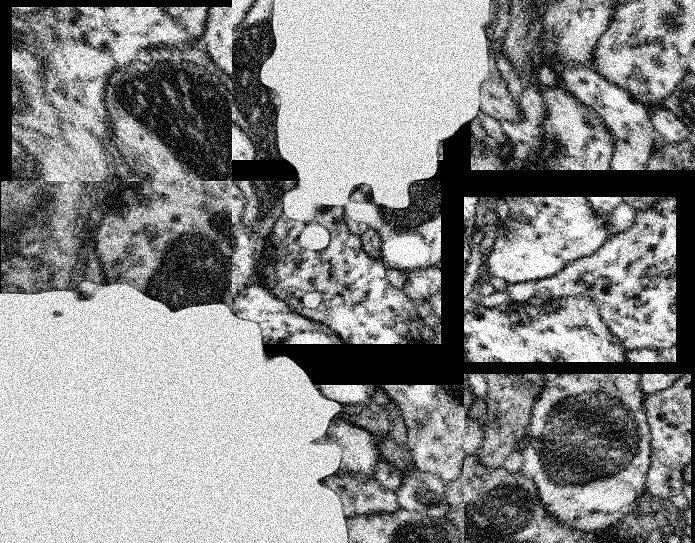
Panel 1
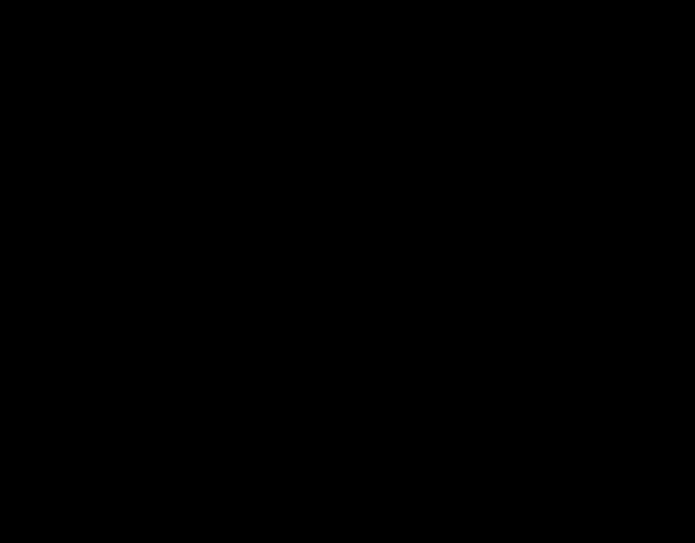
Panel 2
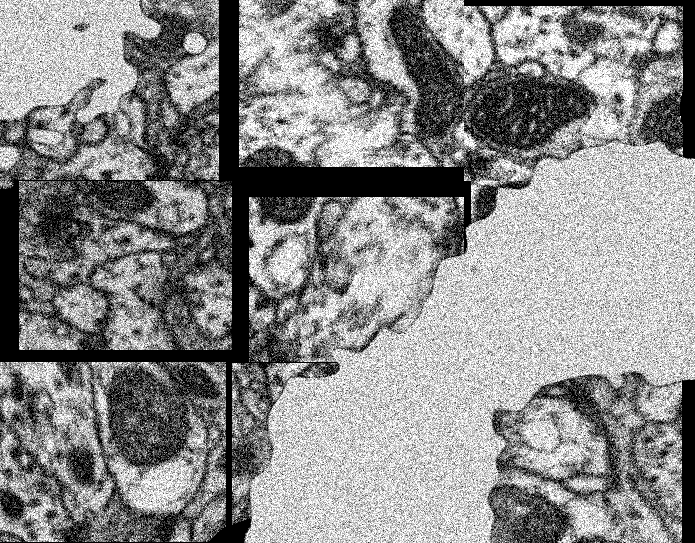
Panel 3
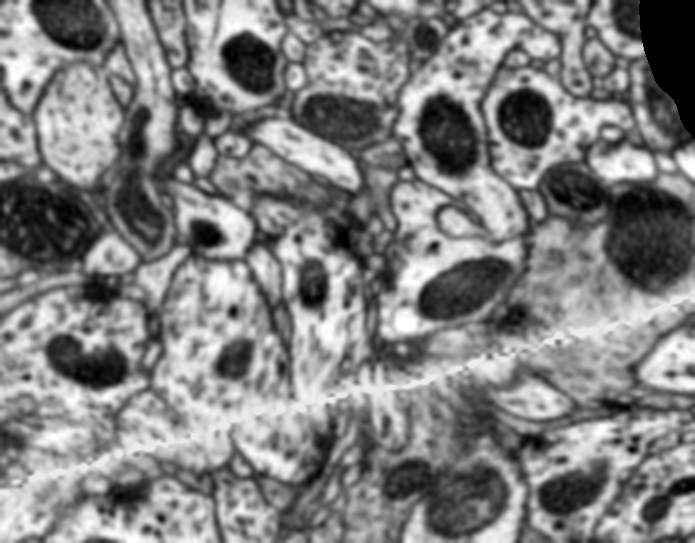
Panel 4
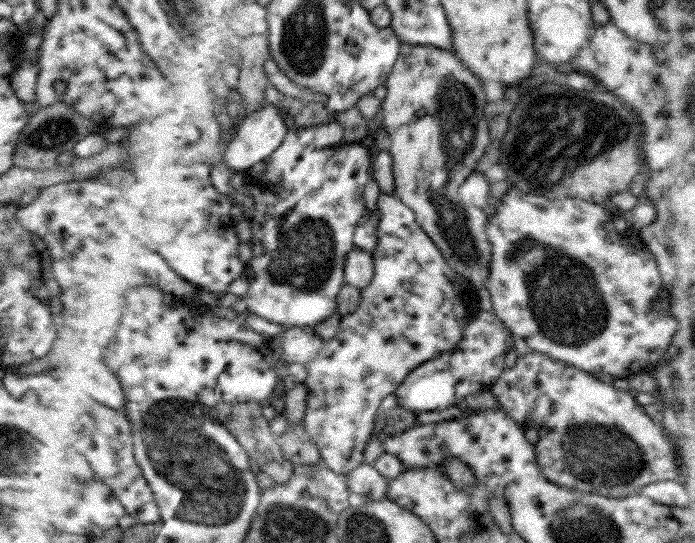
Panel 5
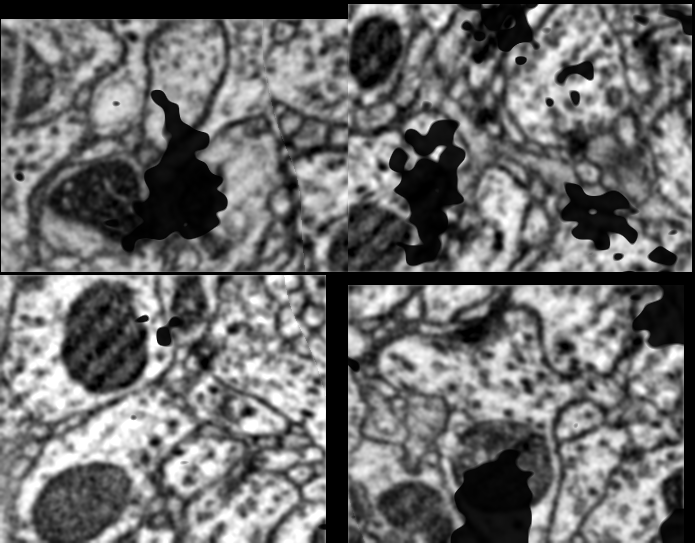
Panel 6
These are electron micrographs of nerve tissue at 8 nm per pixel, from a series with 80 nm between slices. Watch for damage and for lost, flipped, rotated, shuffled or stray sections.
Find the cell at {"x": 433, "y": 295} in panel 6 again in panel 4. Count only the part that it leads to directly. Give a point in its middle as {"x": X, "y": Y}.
{"x": 427, "y": 281}

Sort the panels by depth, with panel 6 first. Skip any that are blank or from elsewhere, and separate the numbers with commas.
6, 5, 1, 3, 4

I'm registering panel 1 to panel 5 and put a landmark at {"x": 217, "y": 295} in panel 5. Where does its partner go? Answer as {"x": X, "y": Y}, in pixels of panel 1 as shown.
{"x": 506, "y": 290}

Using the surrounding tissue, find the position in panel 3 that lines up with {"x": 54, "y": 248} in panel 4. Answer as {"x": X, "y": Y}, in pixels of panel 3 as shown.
{"x": 507, "y": 133}

